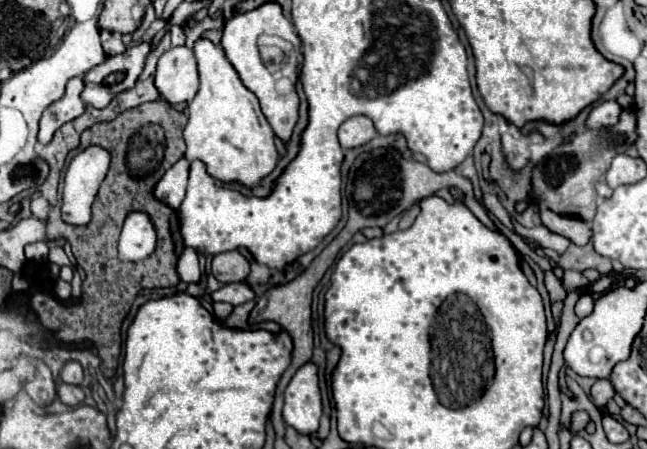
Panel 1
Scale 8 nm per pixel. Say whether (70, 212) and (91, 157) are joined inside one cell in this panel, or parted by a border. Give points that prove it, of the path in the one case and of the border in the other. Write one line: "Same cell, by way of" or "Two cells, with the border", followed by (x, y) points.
Same cell, by way of (76, 183)

